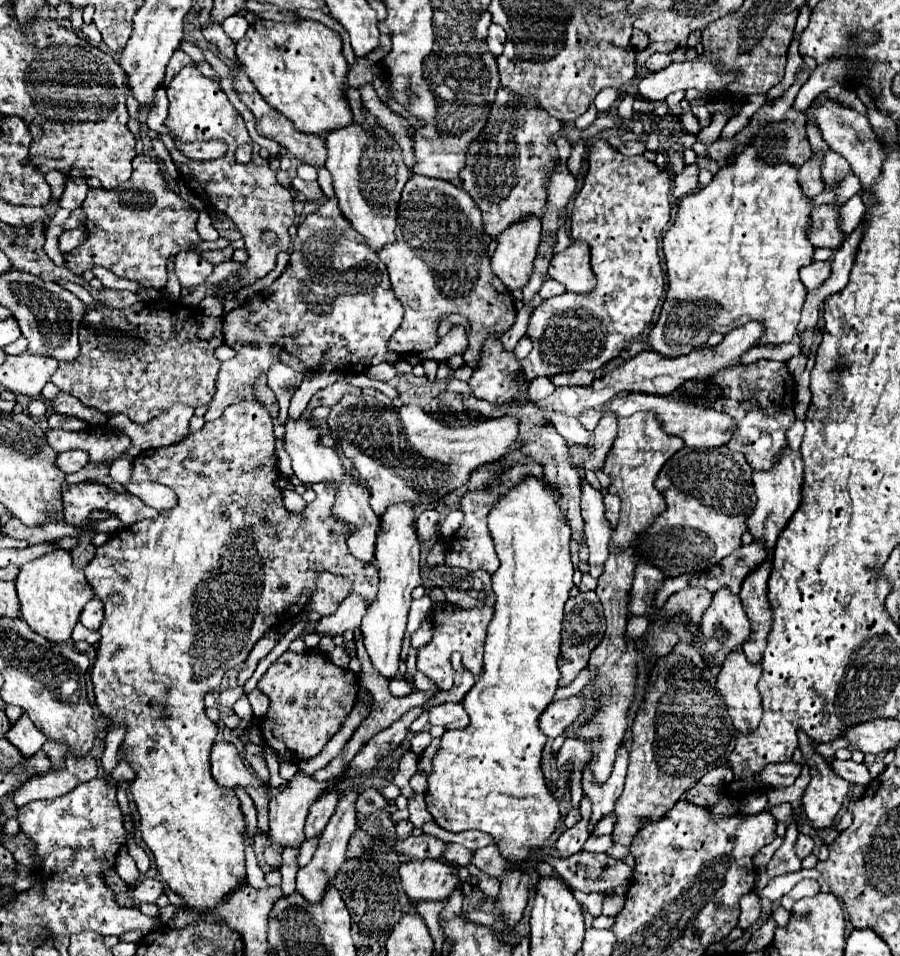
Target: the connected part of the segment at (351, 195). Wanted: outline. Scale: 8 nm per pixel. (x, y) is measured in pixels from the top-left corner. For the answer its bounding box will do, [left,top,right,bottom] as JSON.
[323,108,409,250]

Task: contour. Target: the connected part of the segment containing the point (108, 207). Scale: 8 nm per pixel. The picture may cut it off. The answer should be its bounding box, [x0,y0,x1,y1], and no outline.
[67,154,201,288]

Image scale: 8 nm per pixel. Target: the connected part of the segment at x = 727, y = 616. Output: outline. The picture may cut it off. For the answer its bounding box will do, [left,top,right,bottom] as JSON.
[701,590,749,662]

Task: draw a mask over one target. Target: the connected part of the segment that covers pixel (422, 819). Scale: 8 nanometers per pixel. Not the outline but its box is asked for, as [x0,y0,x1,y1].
[409,794,433,828]

